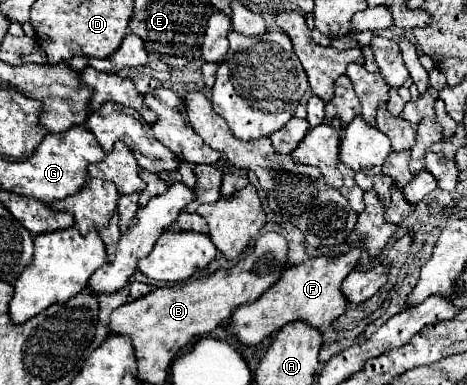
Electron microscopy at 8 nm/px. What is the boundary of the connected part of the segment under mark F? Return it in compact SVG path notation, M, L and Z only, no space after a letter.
M353 247L339 257L313 257L301 265L289 267L279 283L267 289L255 303L241 305L233 311L229 331L237 335L241 343L257 345L263 341L263 337L277 333L285 323L291 321L305 321L319 329L329 327L347 311L349 301L341 293L341 283L359 265L359 257L361 249Z

